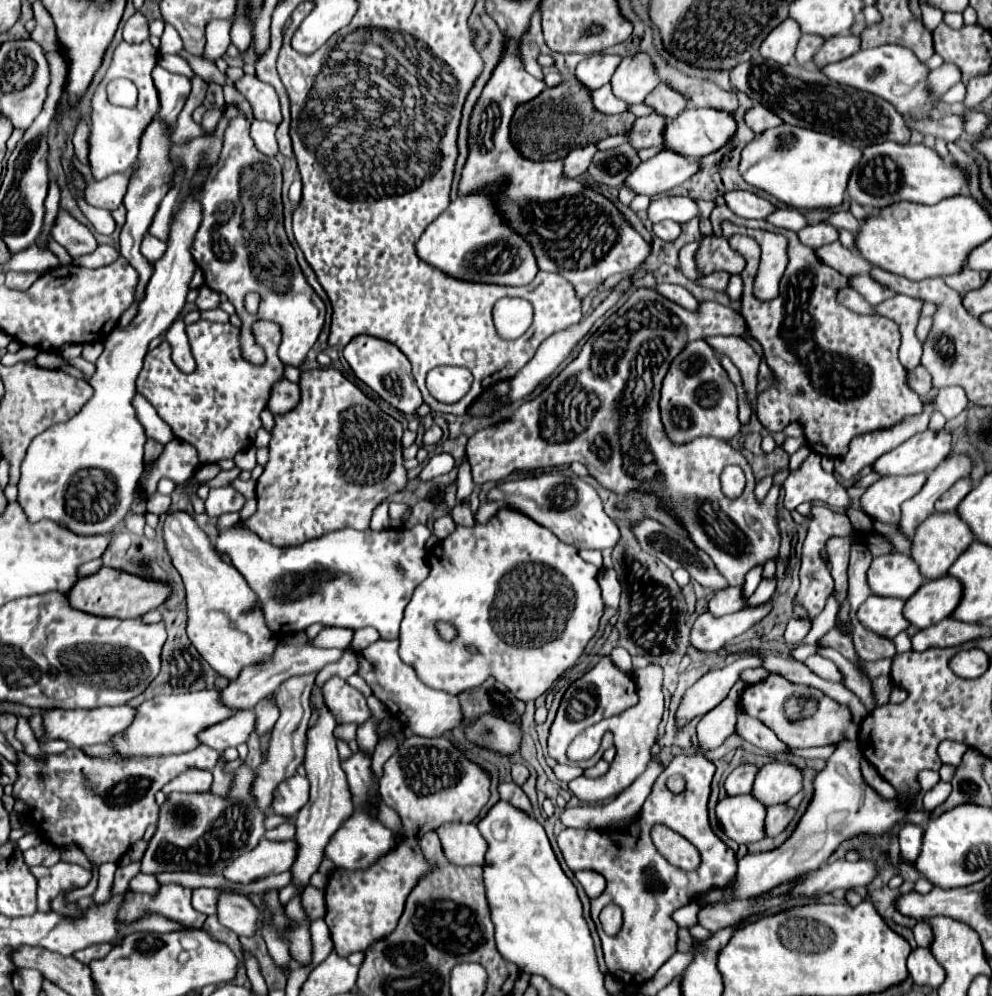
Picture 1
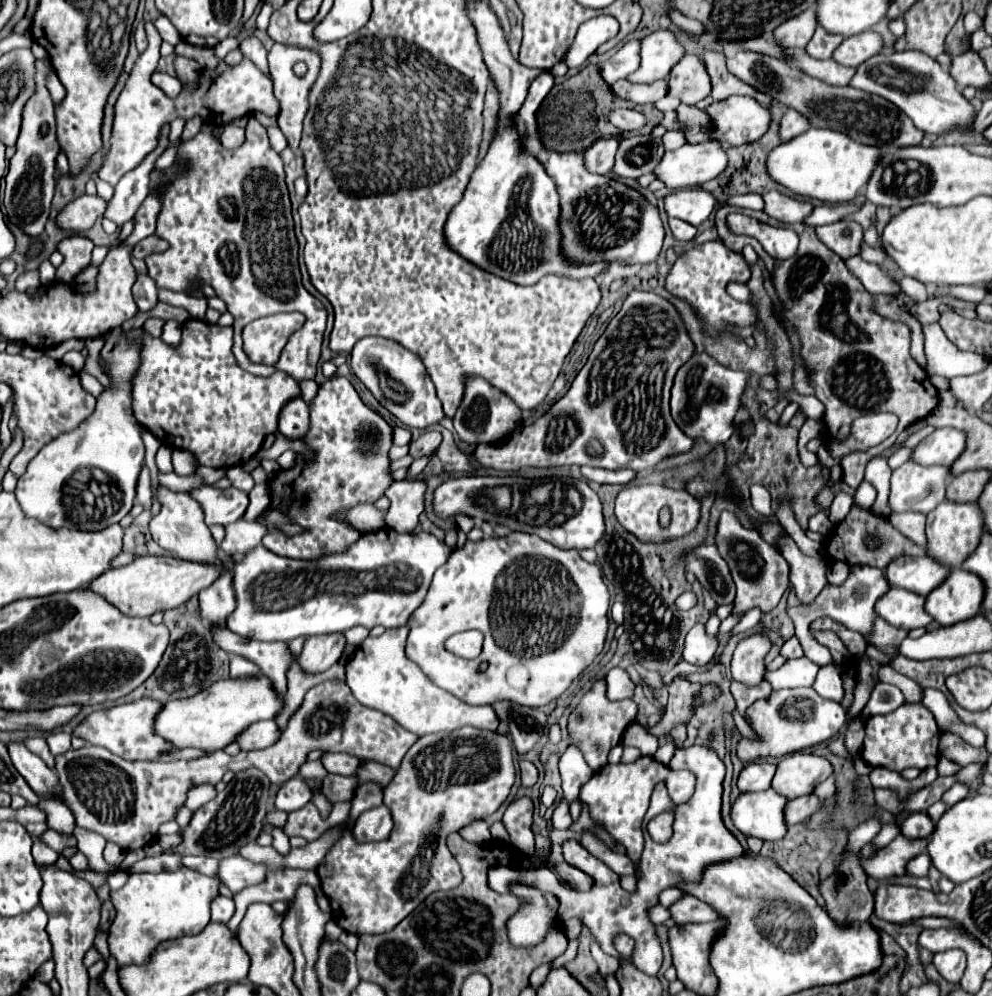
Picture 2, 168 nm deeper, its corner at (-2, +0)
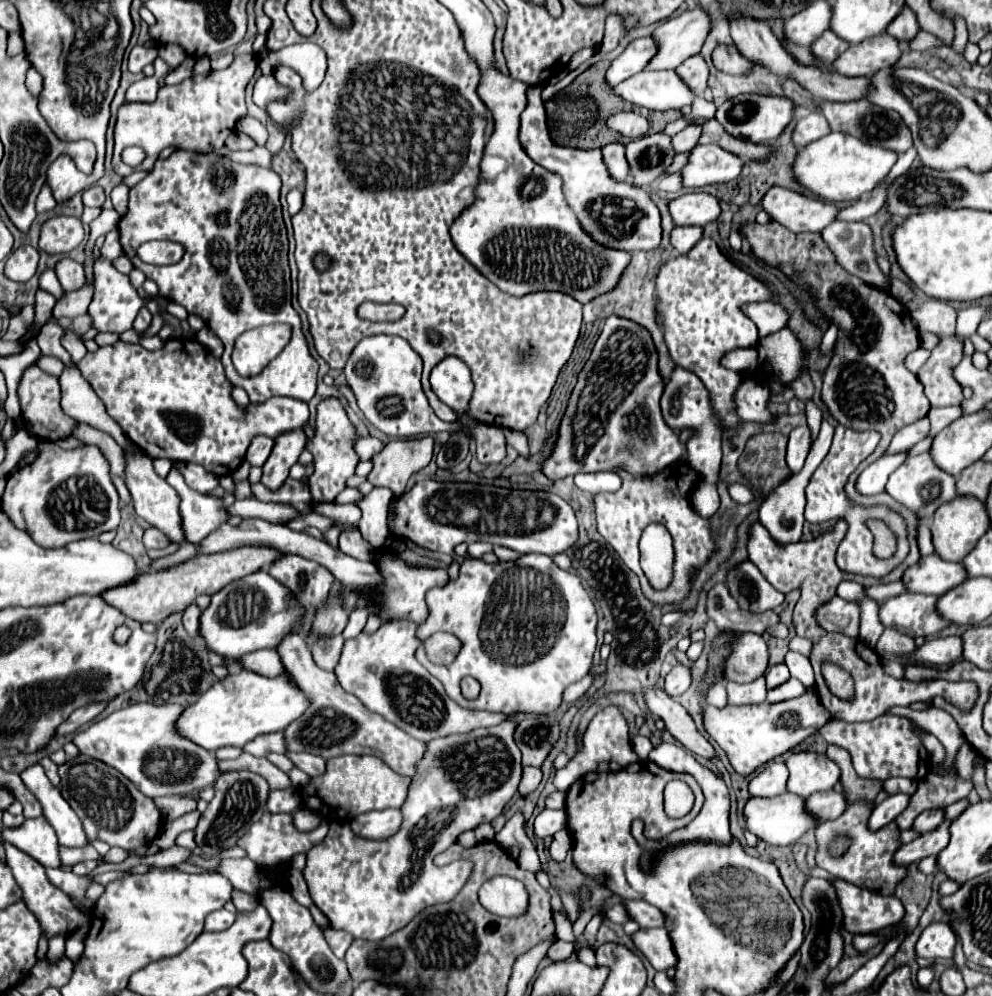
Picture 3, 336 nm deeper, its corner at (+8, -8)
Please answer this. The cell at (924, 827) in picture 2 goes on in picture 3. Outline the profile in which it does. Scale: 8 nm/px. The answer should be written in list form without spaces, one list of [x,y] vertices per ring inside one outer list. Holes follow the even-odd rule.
[[[931,809],[931,811],[923,811],[915,817],[911,829],[917,833],[929,833],[935,827],[939,827],[943,823],[943,811],[941,809]]]

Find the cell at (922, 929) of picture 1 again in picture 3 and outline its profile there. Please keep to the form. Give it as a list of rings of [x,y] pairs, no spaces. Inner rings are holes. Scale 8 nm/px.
[[[939,921],[931,923],[927,929],[923,929],[915,953],[917,957],[943,957],[943,959],[953,959],[955,955],[955,933],[949,923]]]

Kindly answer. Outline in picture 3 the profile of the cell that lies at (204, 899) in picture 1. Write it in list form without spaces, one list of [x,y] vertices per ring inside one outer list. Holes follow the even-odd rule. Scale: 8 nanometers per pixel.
[[[219,909],[205,919],[205,931],[223,931],[223,929],[231,927],[233,921],[235,921],[233,913],[229,913],[227,909]]]

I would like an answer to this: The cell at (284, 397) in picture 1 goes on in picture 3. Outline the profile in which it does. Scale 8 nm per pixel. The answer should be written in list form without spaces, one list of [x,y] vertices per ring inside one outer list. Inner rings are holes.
[[[301,429],[285,431],[279,437],[275,437],[273,451],[263,465],[263,477],[261,477],[261,483],[267,489],[277,491],[283,485],[283,481],[289,475],[291,465],[297,463],[299,455],[305,447],[305,441],[307,441],[307,437]]]

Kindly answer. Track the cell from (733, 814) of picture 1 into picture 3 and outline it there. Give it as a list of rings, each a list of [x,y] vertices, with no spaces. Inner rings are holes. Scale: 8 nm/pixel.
[[[783,793],[783,795],[777,795],[777,797],[771,797],[771,799],[755,799],[751,797],[743,809],[743,815],[745,815],[745,831],[753,833],[757,839],[769,843],[769,845],[775,845],[775,847],[781,847],[781,845],[793,845],[795,841],[799,841],[799,837],[815,827],[815,821],[805,815],[805,809],[803,809],[803,801],[801,797],[793,795],[793,793]]]

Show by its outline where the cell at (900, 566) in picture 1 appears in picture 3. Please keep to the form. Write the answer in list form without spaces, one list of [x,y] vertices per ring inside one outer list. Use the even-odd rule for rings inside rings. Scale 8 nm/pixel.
[[[935,553],[921,557],[919,563],[907,567],[901,577],[907,591],[935,595],[935,597],[947,593],[951,587],[957,587],[965,579],[967,579],[967,571],[965,567],[961,567],[961,563],[943,561]]]

